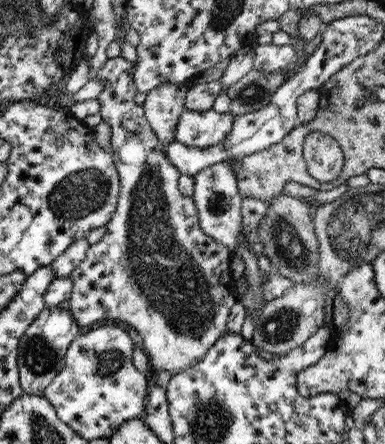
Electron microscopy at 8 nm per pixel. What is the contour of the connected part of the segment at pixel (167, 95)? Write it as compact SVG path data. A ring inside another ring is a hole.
M166 82L151 89L143 104L146 119L164 144L175 140L176 124L180 114L186 109L184 82L173 84Z

